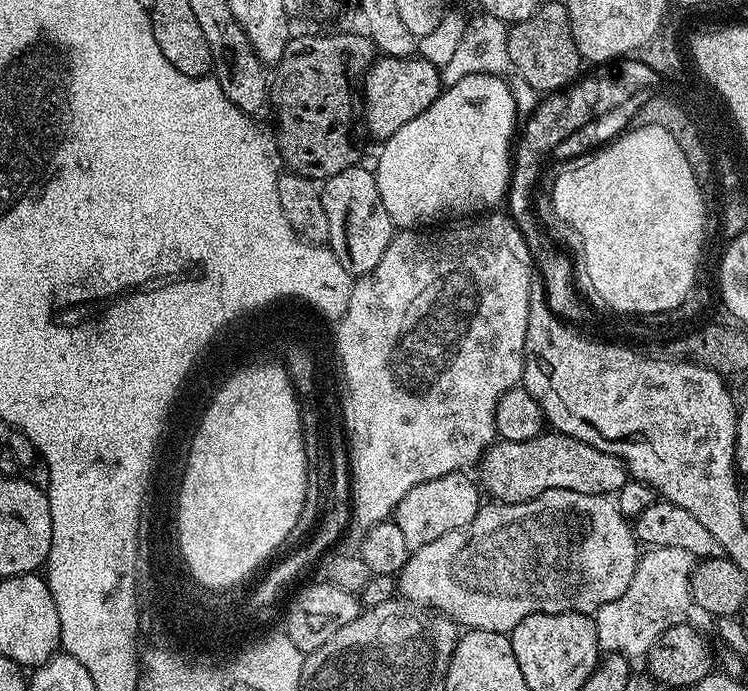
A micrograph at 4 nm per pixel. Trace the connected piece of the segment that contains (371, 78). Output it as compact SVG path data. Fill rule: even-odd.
M419 55L406 58L380 56L373 59L363 73L364 79L364 120L380 142L389 140L410 118L418 118L438 99L442 91L440 68L420 59Z

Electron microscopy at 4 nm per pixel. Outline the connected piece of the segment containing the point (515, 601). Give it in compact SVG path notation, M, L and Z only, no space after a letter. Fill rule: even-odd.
M546 490L546 494L538 494L538 498L517 504L485 503L478 510L478 514L474 514L474 518L470 522L466 522L466 526L462 526L458 530L450 530L446 534L442 534L442 538L434 538L434 542L426 542L426 546L415 549L409 555L408 561L400 567L398 592L408 603L433 612L442 612L444 615L452 617L457 625L463 626L465 629L477 628L478 630L510 634L514 630L514 626L518 626L518 622L522 622L522 618L530 618L530 614L562 614L563 612L594 614L599 608L606 606L606 602L614 602L614 598L618 598L618 594L622 594L622 590L626 590L626 586L630 586L630 578L634 578L634 570L638 566L641 555L633 525L620 513L612 496L587 496L578 494L574 490ZM568 512L588 512L588 533L585 536L579 536L568 525Z

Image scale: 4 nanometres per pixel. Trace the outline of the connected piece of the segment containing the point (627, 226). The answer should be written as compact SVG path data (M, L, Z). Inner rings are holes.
M641 124L625 131L599 150L593 151L587 158L564 166L552 184L552 208L564 224L569 224L580 239L580 248L584 251L584 272L588 275L588 284L600 295L600 300L609 309L648 310L650 307L668 308L676 298L687 291L692 281L694 254L700 248L700 195L694 191L689 166L684 164L686 158L680 155L678 142L670 138L662 126Z

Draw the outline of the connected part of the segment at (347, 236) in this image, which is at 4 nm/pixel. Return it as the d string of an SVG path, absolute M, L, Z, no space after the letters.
M353 166L342 170L342 174L334 174L323 181L320 188L322 210L326 210L328 223L327 247L354 278L365 276L382 262L382 254L386 254L386 246L394 235L394 225L382 207L375 175L360 167Z

